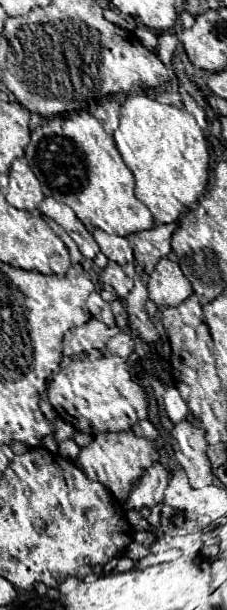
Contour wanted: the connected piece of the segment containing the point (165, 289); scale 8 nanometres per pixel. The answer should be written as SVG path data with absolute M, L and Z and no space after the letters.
M163 257L157 263L155 271L149 275L147 289L149 289L149 299L157 307L177 307L193 293L191 283L183 275L181 267L169 261L167 257Z

